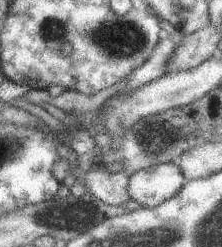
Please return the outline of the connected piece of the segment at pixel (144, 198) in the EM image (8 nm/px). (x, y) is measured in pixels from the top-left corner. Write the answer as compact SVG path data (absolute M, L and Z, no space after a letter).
M173 162L155 164L128 175L127 194L142 208L151 208L172 197L187 181Z

